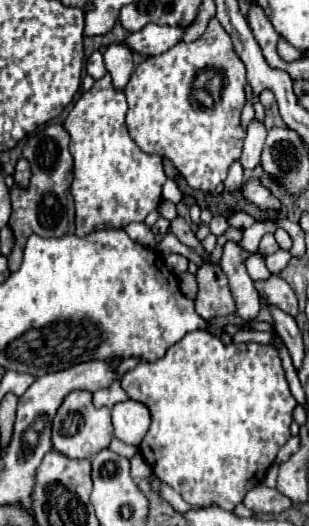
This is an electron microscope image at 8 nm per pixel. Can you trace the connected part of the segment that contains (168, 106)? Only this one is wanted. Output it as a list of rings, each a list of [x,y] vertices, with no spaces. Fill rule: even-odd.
[[[211,18],[199,40],[191,44],[177,42],[165,54],[149,56],[135,68],[123,90],[129,104],[125,116],[129,136],[143,152],[169,158],[191,188],[213,192],[215,186],[227,178],[229,166],[241,156],[241,146],[245,140],[245,128],[241,128],[245,82],[245,66],[241,58],[237,58],[229,34],[223,30],[217,18]]]

